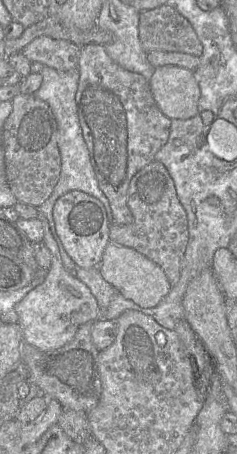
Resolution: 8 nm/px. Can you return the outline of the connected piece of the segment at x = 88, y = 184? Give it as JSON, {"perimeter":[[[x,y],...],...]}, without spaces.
{"perimeter":[[[44,66],[41,71],[41,75],[42,84],[33,95],[46,102],[55,117],[57,123],[57,144],[61,157],[61,171],[58,183],[54,187],[51,195],[41,206],[37,208],[39,212],[38,218],[41,218],[42,221],[47,222],[53,238],[57,242],[62,243],[55,229],[55,222],[53,219],[52,211],[56,201],[69,191],[82,191],[95,197],[104,206],[110,224],[115,223],[115,221],[110,203],[99,188],[98,181],[91,164],[89,151],[83,138],[79,122],[78,107],[75,99],[79,81],[78,71],[73,70],[61,72],[51,67]]]}

